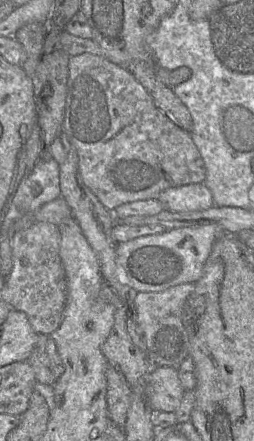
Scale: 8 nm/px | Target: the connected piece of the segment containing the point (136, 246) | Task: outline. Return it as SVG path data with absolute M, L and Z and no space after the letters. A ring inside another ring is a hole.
M206 224L175 228L117 243L116 258L121 275L137 292L158 292L179 284L195 283L202 275L214 242L222 234L216 224Z

